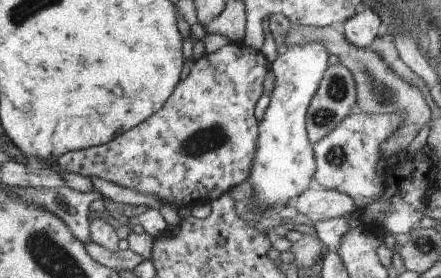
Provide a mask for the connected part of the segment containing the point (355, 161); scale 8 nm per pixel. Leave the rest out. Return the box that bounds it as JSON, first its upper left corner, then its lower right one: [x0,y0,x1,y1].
[312,109,402,209]

